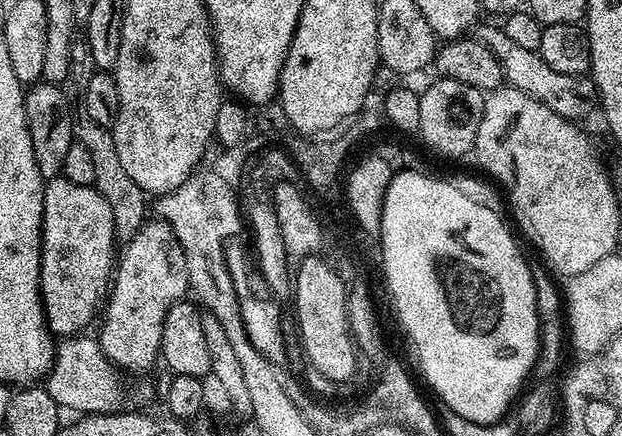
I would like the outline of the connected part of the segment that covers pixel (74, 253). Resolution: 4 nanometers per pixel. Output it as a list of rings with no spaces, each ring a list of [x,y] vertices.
[[[63,175],[45,181],[41,220],[41,306],[45,309],[45,322],[49,324],[50,333],[64,339],[88,330],[85,328],[92,323],[96,313],[98,316],[99,306],[111,288],[115,272],[113,248],[116,245],[119,241],[115,235],[115,215],[111,211],[111,203],[103,199],[99,190],[92,185],[71,183]]]

